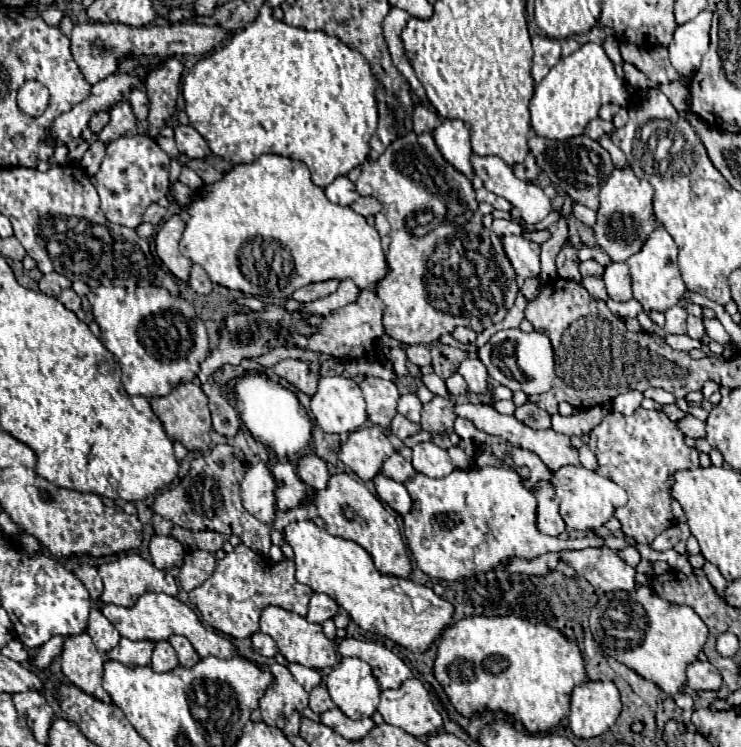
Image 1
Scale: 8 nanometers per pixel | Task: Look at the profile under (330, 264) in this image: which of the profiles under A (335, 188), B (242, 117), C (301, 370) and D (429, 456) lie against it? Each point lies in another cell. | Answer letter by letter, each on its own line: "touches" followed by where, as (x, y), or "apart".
A: touches (331, 201)
B: touches (289, 158)
C: apart
D: apart

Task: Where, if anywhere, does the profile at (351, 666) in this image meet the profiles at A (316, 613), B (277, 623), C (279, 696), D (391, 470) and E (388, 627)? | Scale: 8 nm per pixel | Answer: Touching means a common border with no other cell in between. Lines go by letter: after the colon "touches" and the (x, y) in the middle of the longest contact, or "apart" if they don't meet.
A: apart
B: touches (332, 667)
C: apart
D: apart
E: apart

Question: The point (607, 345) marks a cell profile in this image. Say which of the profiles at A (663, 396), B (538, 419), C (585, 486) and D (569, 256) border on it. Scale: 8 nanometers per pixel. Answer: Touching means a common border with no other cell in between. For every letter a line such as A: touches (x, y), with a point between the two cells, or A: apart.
A: touches (663, 390)
B: touches (544, 409)
C: apart
D: touches (570, 280)

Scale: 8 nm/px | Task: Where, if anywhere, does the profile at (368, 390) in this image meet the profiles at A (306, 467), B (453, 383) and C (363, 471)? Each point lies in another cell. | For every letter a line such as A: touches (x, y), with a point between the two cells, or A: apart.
A: apart
B: apart
C: touches (385, 434)

